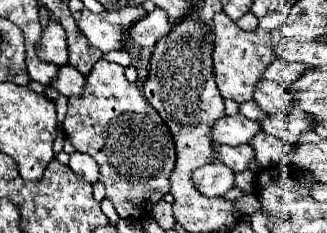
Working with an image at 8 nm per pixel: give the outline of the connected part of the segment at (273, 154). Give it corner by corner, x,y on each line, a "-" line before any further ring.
264,131
258,133
258,137
254,137
254,141
250,141
252,149
256,151
256,161
266,169
270,165
280,163
280,159
290,153
294,149
294,145
290,143
282,143
278,137
268,135

